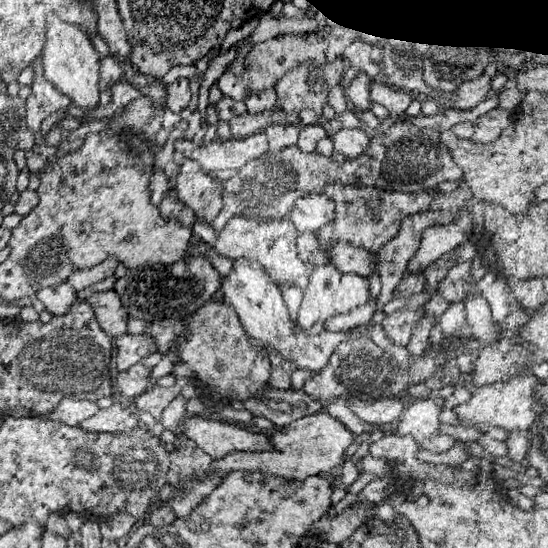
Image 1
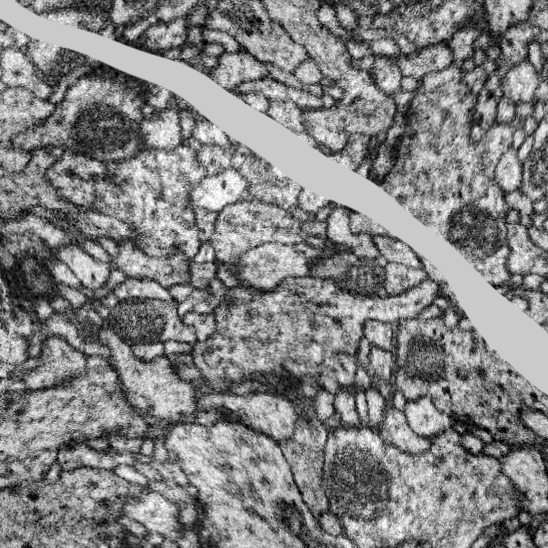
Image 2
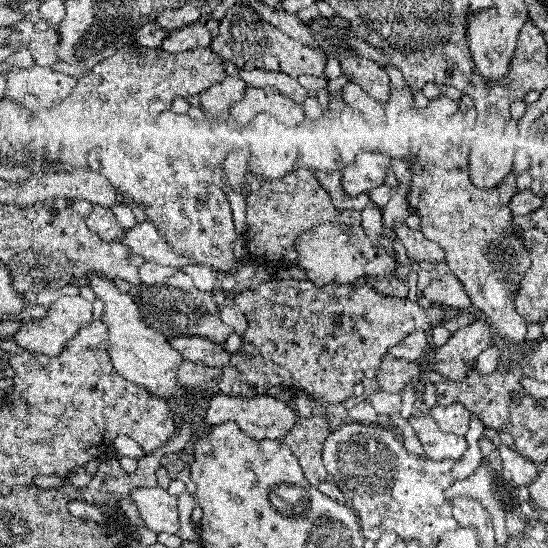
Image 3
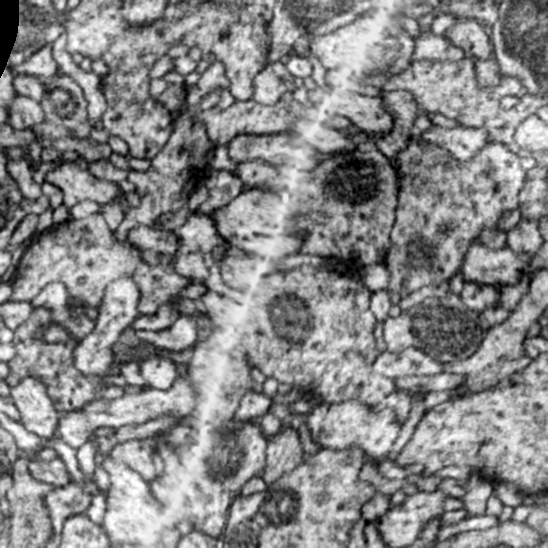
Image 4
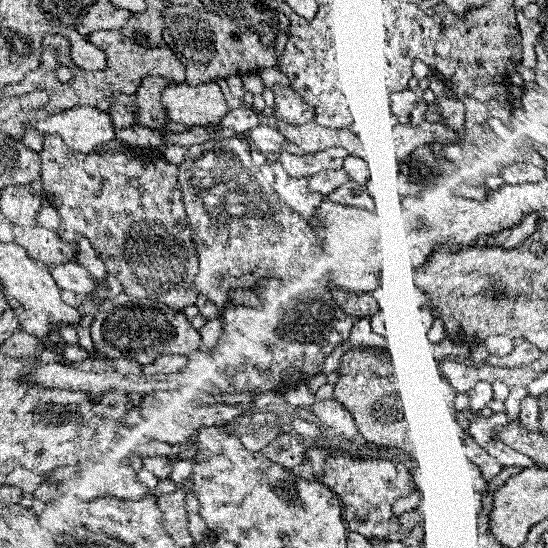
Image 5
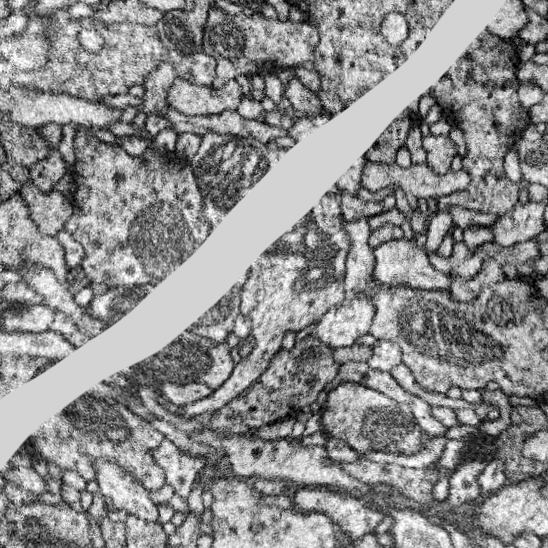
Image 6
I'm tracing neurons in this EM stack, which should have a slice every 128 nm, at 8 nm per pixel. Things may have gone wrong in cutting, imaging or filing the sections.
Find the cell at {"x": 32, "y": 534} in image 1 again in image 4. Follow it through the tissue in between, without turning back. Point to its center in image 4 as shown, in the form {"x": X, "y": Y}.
{"x": 80, "y": 533}

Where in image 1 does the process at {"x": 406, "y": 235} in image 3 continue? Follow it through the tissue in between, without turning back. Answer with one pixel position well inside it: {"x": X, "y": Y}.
{"x": 80, "y": 279}

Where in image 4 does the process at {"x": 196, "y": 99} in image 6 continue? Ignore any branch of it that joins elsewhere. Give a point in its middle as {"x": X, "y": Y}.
{"x": 364, "y": 112}

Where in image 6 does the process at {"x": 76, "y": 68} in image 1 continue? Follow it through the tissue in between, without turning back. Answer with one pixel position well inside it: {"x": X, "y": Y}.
{"x": 504, "y": 14}

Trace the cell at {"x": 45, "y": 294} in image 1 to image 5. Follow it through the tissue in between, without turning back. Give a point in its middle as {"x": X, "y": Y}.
{"x": 276, "y": 342}

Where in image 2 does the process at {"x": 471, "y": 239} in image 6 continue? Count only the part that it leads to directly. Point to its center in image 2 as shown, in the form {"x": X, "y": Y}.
{"x": 508, "y": 172}

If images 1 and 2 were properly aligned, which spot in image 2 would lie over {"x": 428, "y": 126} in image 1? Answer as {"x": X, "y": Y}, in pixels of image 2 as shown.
{"x": 90, "y": 91}

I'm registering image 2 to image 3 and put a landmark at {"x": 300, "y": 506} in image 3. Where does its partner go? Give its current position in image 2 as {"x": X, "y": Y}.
{"x": 298, "y": 525}

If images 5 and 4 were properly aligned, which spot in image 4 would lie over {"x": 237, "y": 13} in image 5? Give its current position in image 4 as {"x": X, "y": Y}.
{"x": 338, "y": 9}

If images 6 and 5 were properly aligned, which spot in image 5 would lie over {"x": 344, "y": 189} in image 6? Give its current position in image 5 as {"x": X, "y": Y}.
{"x": 284, "y": 149}

